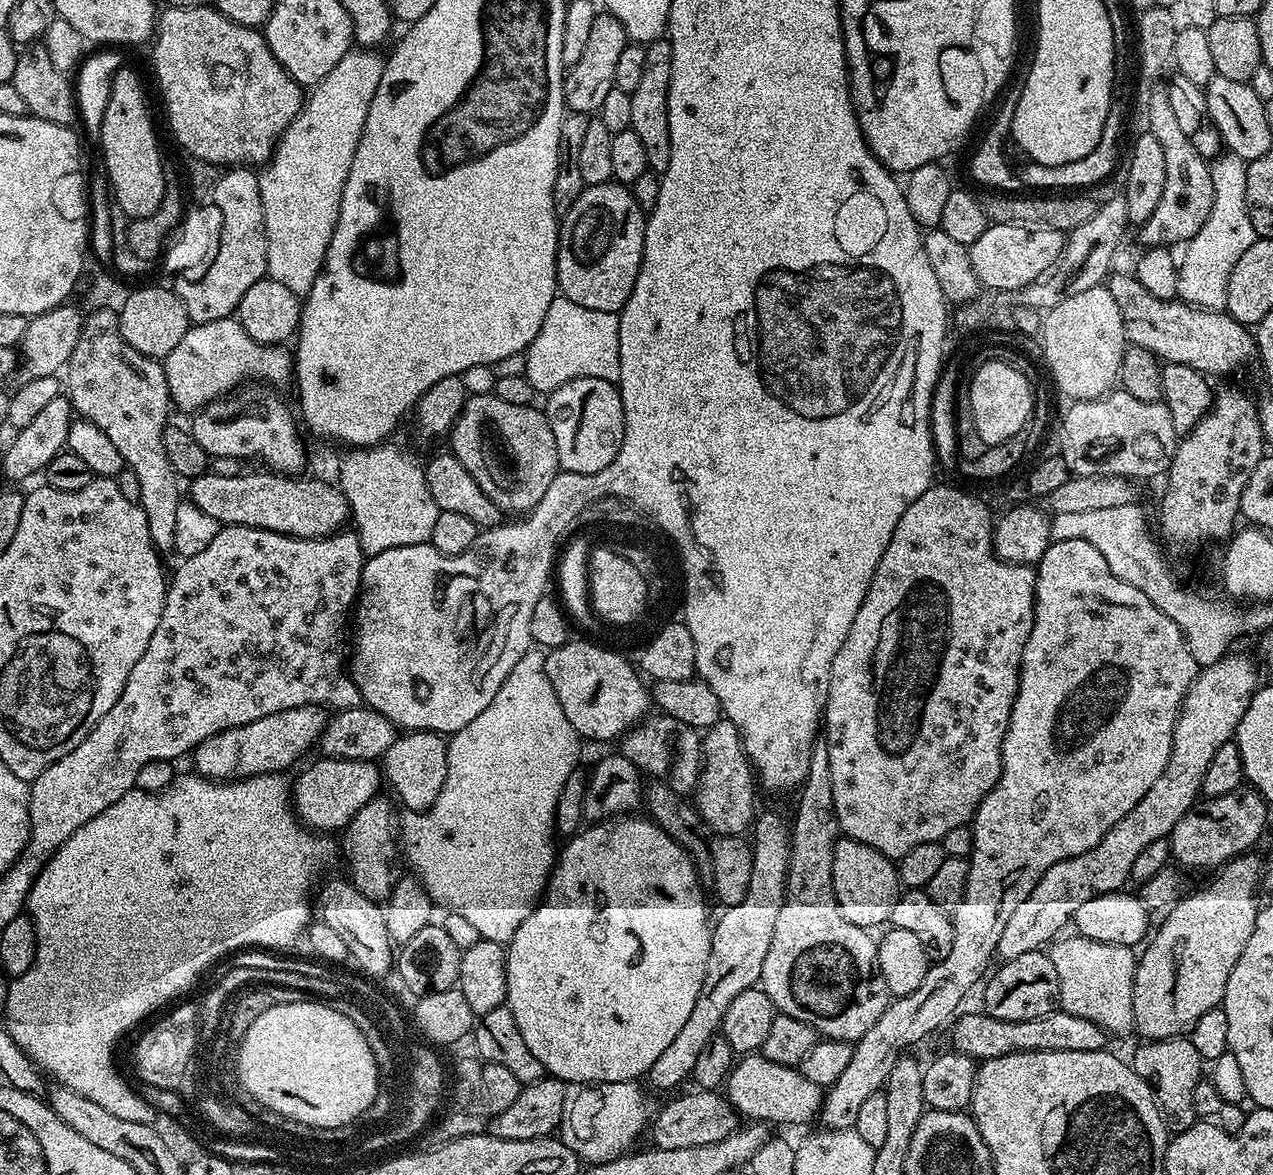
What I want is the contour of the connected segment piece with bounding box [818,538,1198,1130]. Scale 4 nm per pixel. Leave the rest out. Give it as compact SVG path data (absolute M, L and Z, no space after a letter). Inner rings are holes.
M1078 538L1070 541L1052 541L1046 554L1042 554L1040 563L1035 565L1035 569L1034 630L1030 630L1030 638L1026 640L1026 646L1022 652L1018 694L1014 698L1014 710L1010 714L1010 722L1002 742L1002 774L996 785L990 790L990 794L986 794L986 798L982 798L978 810L970 821L972 854L967 857L968 877L962 898L955 904L954 911L951 913L954 926L954 947L950 950L950 954L946 954L944 960L933 963L929 967L926 978L922 978L922 986L918 986L918 990L914 990L914 994L895 997L882 1014L882 1018L878 1018L878 1022L874 1022L874 1026L870 1026L870 1030L866 1030L866 1034L862 1034L862 1038L855 1041L852 1058L849 1065L846 1066L846 1070L842 1070L838 1082L834 1082L831 1088L823 1093L818 1120L819 1123L824 1123L821 1125L825 1129L850 1128L855 1125L858 1109L865 1104L866 1098L870 1098L870 1094L881 1091L888 1083L888 1075L890 1070L894 1070L896 1057L905 1050L911 1049L908 1048L911 1044L916 1044L919 1040L926 1039L931 1032L938 1031L944 1023L945 1027L961 1011L960 1003L967 998L968 991L976 983L979 985L985 979L986 973L989 971L988 963L996 956L996 947L1002 938L1002 930L1006 930L1006 922L1010 922L1010 917L1013 916L1014 910L1018 910L1020 903L1026 902L1030 890L1034 890L1034 886L1038 886L1042 874L1046 874L1046 870L1050 870L1050 866L1054 866L1066 858L1086 854L1086 850L1098 846L1098 842L1102 842L1104 835L1115 824L1122 822L1122 818L1126 818L1126 814L1130 814L1130 810L1134 810L1134 806L1138 806L1138 802L1142 802L1146 790L1150 790L1150 786L1154 786L1154 782L1158 782L1158 778L1162 778L1162 770L1166 770L1166 762L1170 762L1174 726L1180 713L1180 703L1184 701L1184 695L1196 681L1198 671L1194 657L1187 649L1182 630L1166 614L1162 614L1154 606L1154 603L1146 598L1146 594L1142 590L1138 590L1136 586L1130 586L1121 578L1116 578L1110 572L1109 563L1089 542L1079 541Z

